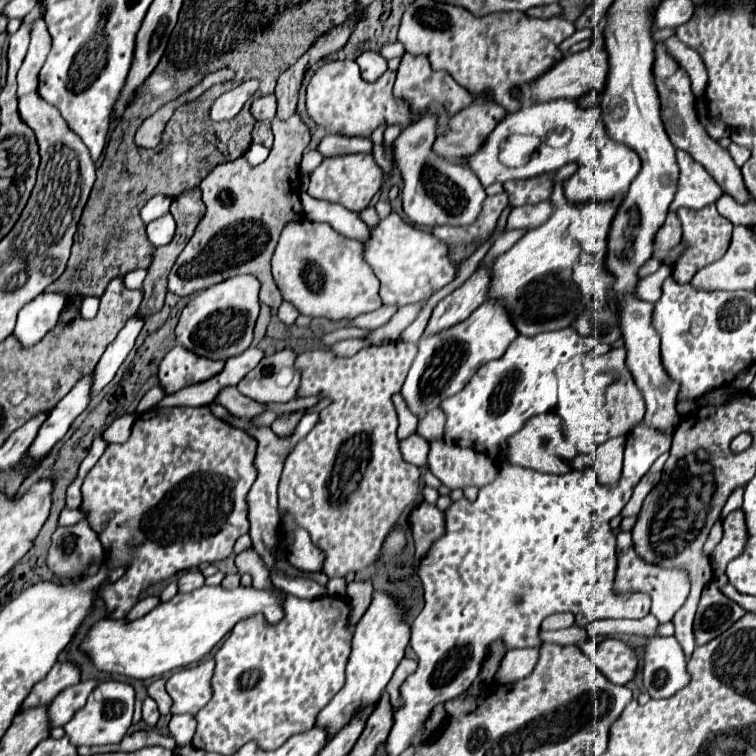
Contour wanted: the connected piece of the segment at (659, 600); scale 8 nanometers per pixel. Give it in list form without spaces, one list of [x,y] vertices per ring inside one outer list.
[[[619,532],[617,535],[617,577],[615,577],[615,591],[643,591],[651,595],[651,613],[657,617],[659,623],[669,623],[673,615],[685,605],[689,595],[689,573],[687,569],[663,569],[657,565],[649,565],[641,561],[641,557],[633,549],[630,532]]]

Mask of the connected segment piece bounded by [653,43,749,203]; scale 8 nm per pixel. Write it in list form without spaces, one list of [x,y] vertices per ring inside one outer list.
[[[663,43],[655,45],[655,61],[653,61],[653,77],[655,77],[655,89],[659,93],[659,101],[661,101],[661,119],[665,125],[665,131],[669,135],[669,141],[677,147],[687,151],[697,163],[701,163],[709,175],[713,179],[717,179],[717,183],[721,183],[721,187],[725,187],[725,191],[729,195],[733,195],[735,201],[745,203],[749,201],[749,193],[745,191],[743,185],[743,177],[741,171],[735,167],[731,155],[727,149],[723,149],[717,141],[713,141],[705,127],[699,123],[697,113],[695,113],[695,95],[691,91],[691,81],[689,75],[685,73],[685,69],[667,53],[667,49],[663,47]]]

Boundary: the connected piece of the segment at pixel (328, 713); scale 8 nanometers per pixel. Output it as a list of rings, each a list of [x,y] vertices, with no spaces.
[[[375,591],[369,609],[365,611],[365,615],[355,625],[353,651],[351,651],[349,661],[347,661],[345,685],[317,717],[317,725],[327,729],[329,737],[333,737],[335,731],[339,731],[357,711],[375,703],[381,697],[395,667],[403,659],[405,647],[409,645],[409,641],[411,641],[411,627],[407,625],[405,609],[389,593]]]

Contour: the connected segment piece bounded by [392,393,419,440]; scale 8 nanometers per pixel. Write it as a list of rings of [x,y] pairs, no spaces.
[[[400,393],[393,395],[393,404],[399,420],[399,427],[397,430],[397,437],[399,440],[404,440],[416,432],[418,426],[418,418],[413,415]]]

